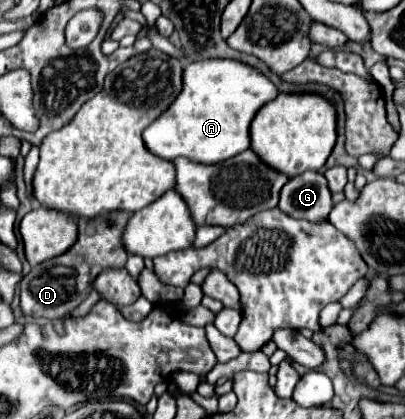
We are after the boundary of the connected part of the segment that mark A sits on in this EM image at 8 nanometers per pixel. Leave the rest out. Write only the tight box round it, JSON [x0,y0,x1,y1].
[145,59,277,165]

